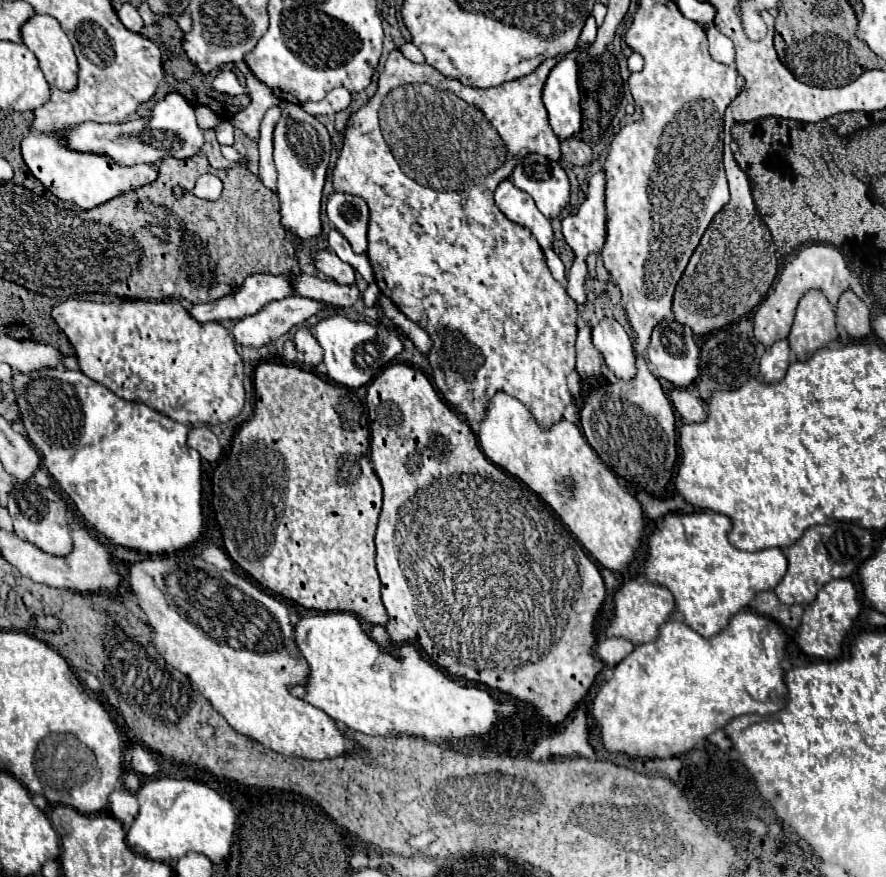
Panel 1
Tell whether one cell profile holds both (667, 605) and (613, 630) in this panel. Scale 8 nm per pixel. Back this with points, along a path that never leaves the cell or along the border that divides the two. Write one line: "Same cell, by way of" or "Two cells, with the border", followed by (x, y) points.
Same cell, by way of (651, 604), (636, 619), (622, 622)

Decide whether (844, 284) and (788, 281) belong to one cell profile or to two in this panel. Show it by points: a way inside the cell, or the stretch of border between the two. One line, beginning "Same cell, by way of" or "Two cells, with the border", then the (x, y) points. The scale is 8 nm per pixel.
Same cell, by way of (827, 285), (818, 277), (799, 283)

